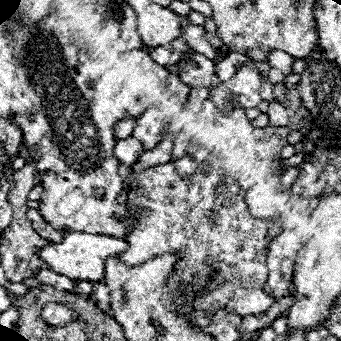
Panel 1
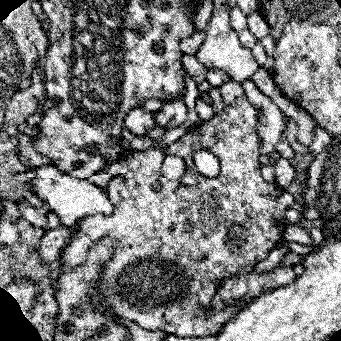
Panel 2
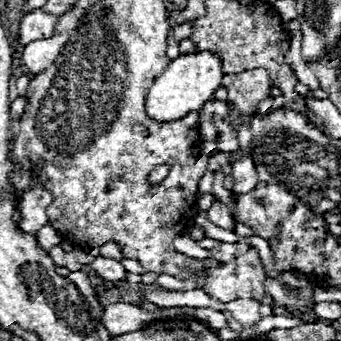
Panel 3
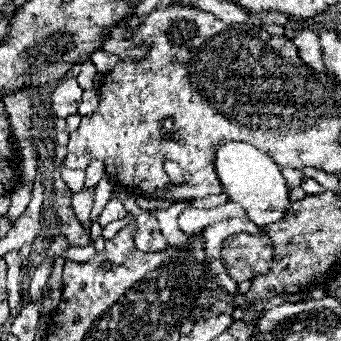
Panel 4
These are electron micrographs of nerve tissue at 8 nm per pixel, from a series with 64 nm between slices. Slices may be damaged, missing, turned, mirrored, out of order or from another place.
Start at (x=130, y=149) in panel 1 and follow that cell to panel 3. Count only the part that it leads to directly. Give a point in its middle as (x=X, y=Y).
(x=240, y=177)

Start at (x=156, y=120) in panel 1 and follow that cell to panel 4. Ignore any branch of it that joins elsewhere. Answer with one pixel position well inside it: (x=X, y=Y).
(x=114, y=211)

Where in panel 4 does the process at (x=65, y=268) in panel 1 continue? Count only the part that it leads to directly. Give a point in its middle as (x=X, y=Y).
(x=251, y=180)

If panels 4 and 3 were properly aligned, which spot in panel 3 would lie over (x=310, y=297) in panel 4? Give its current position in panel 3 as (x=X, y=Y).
(x=293, y=29)

